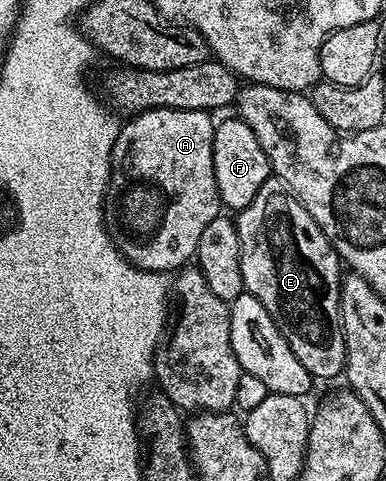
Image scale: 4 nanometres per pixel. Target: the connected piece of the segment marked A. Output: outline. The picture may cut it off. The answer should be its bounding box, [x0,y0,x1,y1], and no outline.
[104,108,220,272]

